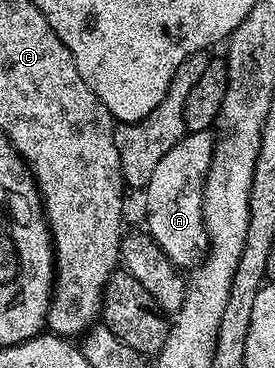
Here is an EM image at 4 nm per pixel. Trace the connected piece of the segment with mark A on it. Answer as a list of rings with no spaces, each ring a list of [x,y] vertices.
[[[211,131],[188,132],[158,162],[148,187],[143,193],[148,203],[146,232],[157,247],[181,270],[191,270],[204,259],[208,250],[208,234],[203,220],[203,188],[210,170],[217,141]]]

